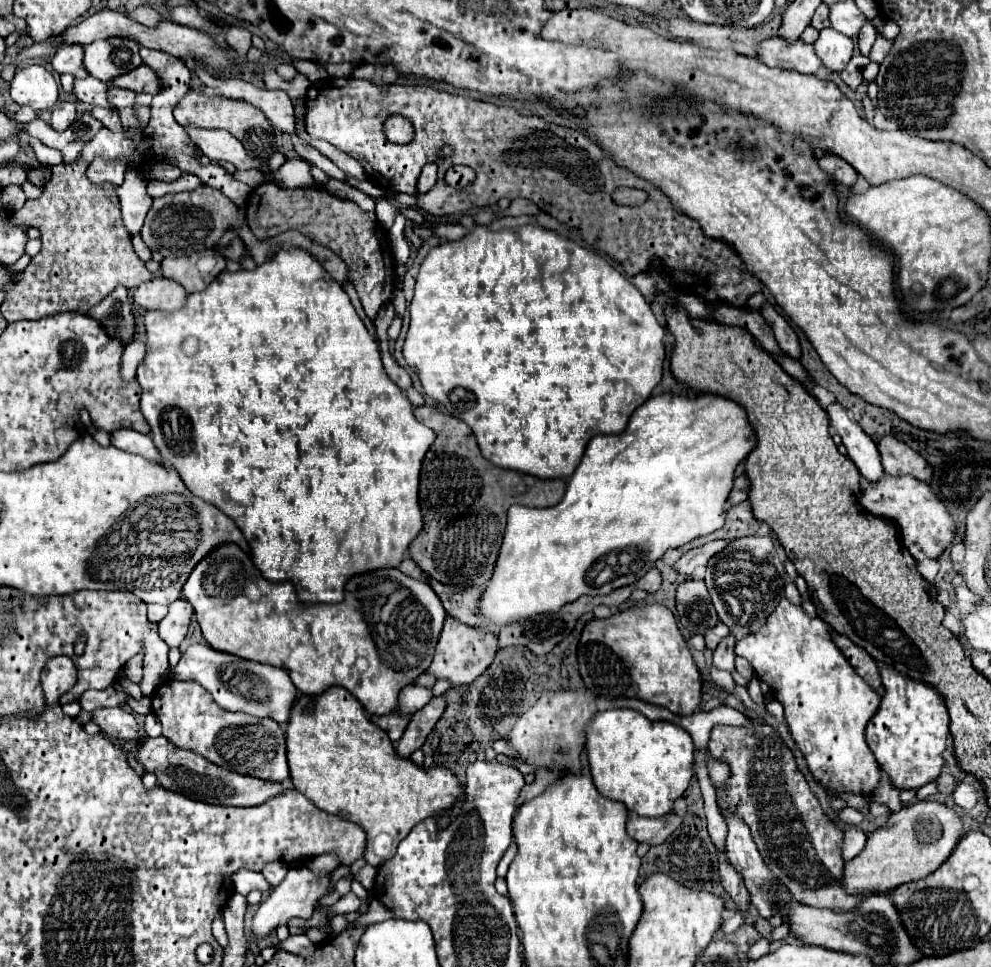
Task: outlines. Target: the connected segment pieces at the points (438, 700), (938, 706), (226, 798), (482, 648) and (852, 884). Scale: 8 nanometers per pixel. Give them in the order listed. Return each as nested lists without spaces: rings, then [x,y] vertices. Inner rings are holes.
[[[435,697],[431,703],[427,703],[423,709],[415,711],[401,741],[395,745],[395,751],[401,757],[409,757],[413,751],[421,749],[427,735],[431,733],[431,729],[435,727],[435,723],[441,719],[445,711],[445,697]]]
[[[883,667],[881,679],[885,695],[879,711],[867,725],[867,745],[879,767],[889,775],[897,789],[919,789],[935,781],[943,769],[943,751],[949,735],[949,715],[939,693],[919,681],[905,679],[895,669]]]
[[[145,737],[145,743],[139,747],[139,763],[145,767],[145,771],[151,771],[157,775],[157,783],[169,791],[193,797],[203,803],[213,805],[233,805],[233,807],[255,807],[265,803],[267,799],[283,793],[283,787],[279,783],[269,783],[257,777],[231,773],[229,769],[217,767],[215,763],[209,763],[201,755],[193,751],[185,751],[175,747],[165,737]]]
[[[447,617],[443,633],[437,643],[435,659],[427,673],[435,675],[437,679],[449,679],[453,685],[467,685],[467,683],[473,683],[493,663],[497,651],[499,651],[499,643],[495,633],[481,631],[465,623],[457,623],[457,619]]]
[[[937,801],[905,805],[901,811],[891,813],[891,817],[869,835],[865,849],[857,857],[845,863],[841,887],[845,887],[849,895],[885,895],[903,883],[925,879],[925,875],[933,873],[953,853],[961,837],[963,823],[947,805]]]

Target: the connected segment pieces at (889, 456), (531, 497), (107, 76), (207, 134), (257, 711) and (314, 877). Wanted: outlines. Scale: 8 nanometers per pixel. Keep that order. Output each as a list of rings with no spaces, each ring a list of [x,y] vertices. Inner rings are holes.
[[[883,437],[877,447],[881,453],[885,473],[889,473],[889,475],[913,475],[915,479],[919,479],[923,483],[931,483],[933,469],[909,445],[897,441],[895,437]]]
[[[417,407],[415,419],[433,429],[437,437],[421,469],[419,503],[425,525],[409,545],[409,555],[429,577],[445,585],[473,583],[475,587],[485,587],[501,549],[509,507],[553,507],[563,499],[567,485],[563,479],[543,481],[527,473],[503,471],[489,463],[483,459],[471,429],[461,419],[445,415],[435,407]]]
[[[113,37],[85,45],[83,63],[93,77],[109,83],[111,79],[137,69],[137,65],[143,61],[139,57],[139,45],[135,41]]]
[[[187,127],[191,139],[197,143],[203,155],[207,155],[211,161],[227,161],[233,163],[235,169],[259,169],[269,171],[269,159],[257,159],[245,151],[241,141],[237,141],[227,131],[211,131],[211,129],[197,129]]]
[[[207,643],[191,645],[183,653],[179,665],[171,669],[171,677],[201,683],[213,695],[217,705],[227,711],[243,711],[255,717],[269,717],[277,723],[289,721],[289,707],[293,707],[293,699],[297,699],[297,687],[283,669],[215,651]]]
[[[307,867],[289,869],[285,879],[271,891],[271,895],[261,903],[255,919],[253,919],[253,933],[257,939],[267,937],[273,927],[279,923],[287,923],[291,917],[311,919],[315,907],[319,905],[319,899],[325,897],[331,889],[331,873],[313,873]]]

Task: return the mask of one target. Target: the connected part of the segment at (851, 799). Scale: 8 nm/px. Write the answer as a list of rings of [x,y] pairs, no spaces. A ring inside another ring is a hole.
[[[839,793],[839,797],[841,797],[841,799],[845,799],[851,807],[859,809],[859,811],[865,815],[865,821],[869,821],[869,819],[871,819],[871,813],[867,811],[867,805],[865,805],[865,799],[863,799],[863,797],[853,795],[853,793]]]

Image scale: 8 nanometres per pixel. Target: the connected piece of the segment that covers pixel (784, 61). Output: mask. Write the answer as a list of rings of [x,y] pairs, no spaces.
[[[771,37],[763,41],[759,49],[761,49],[761,55],[757,59],[769,67],[781,67],[781,69],[791,69],[799,73],[815,73],[821,67],[821,61],[815,55],[813,45],[805,45],[803,41],[785,45],[783,39]]]

